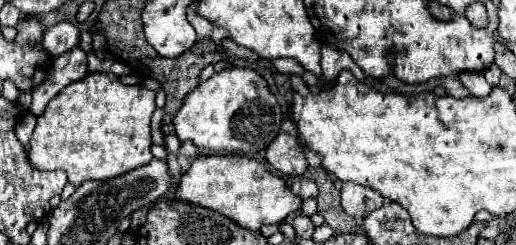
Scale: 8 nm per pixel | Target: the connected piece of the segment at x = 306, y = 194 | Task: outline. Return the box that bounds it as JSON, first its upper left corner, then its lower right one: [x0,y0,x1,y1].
[292,178,318,198]

